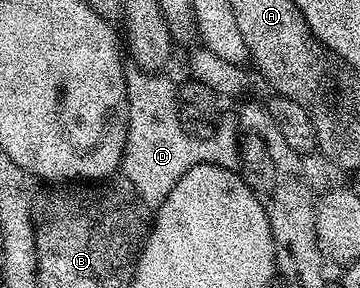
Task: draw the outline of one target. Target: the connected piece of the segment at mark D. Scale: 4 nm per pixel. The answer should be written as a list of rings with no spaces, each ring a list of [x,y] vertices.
[[[133,66],[126,71],[125,85],[129,95],[129,129],[119,172],[120,175],[125,175],[122,176],[124,183],[133,187],[137,199],[146,209],[161,208],[167,194],[175,190],[179,178],[183,178],[183,174],[195,166],[219,164],[222,168],[238,167],[239,137],[236,119],[222,119],[215,131],[209,134],[214,136],[198,138],[186,132],[182,126],[181,119],[177,116],[177,90],[174,81],[169,81],[165,74],[142,72]]]

